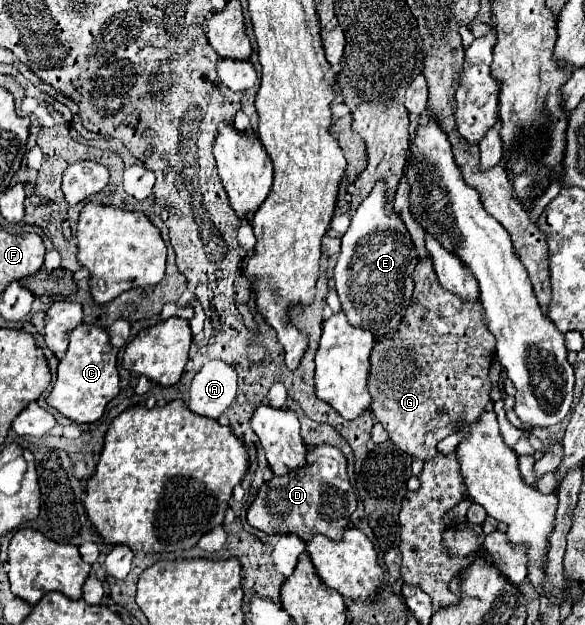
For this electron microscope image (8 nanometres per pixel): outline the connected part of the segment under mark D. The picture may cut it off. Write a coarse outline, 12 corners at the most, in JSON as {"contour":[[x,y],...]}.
{"contour":[[333,445],[259,489],[263,533],[341,539],[357,497]]}

